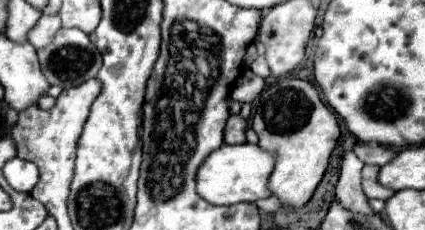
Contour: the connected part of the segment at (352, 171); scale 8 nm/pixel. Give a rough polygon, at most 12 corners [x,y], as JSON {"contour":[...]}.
{"contour":[[342,154],[336,198],[352,212],[374,214],[360,192],[364,162]]}

